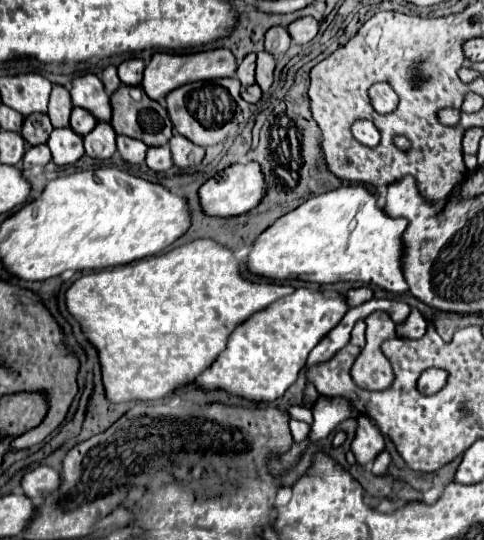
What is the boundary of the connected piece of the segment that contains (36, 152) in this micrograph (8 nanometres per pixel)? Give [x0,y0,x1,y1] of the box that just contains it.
[22,145,52,169]

